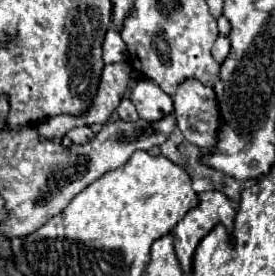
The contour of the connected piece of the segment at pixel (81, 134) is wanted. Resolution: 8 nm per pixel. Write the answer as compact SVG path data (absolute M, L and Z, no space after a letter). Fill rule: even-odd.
M75 127L67 133L67 137L73 141L73 143L87 143L89 139L93 139L93 131L89 127Z

